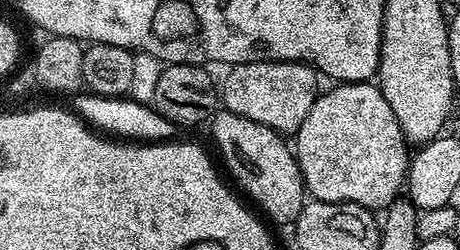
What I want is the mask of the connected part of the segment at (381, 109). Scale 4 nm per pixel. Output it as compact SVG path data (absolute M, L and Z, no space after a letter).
M355 81L337 83L329 88L333 89L326 93L324 90L315 99L311 111L307 111L307 119L303 119L295 134L295 156L301 176L305 178L306 190L318 201L350 201L370 211L384 210L398 200L409 172L411 149L399 127L399 119L395 119L391 103L383 99L376 84Z

